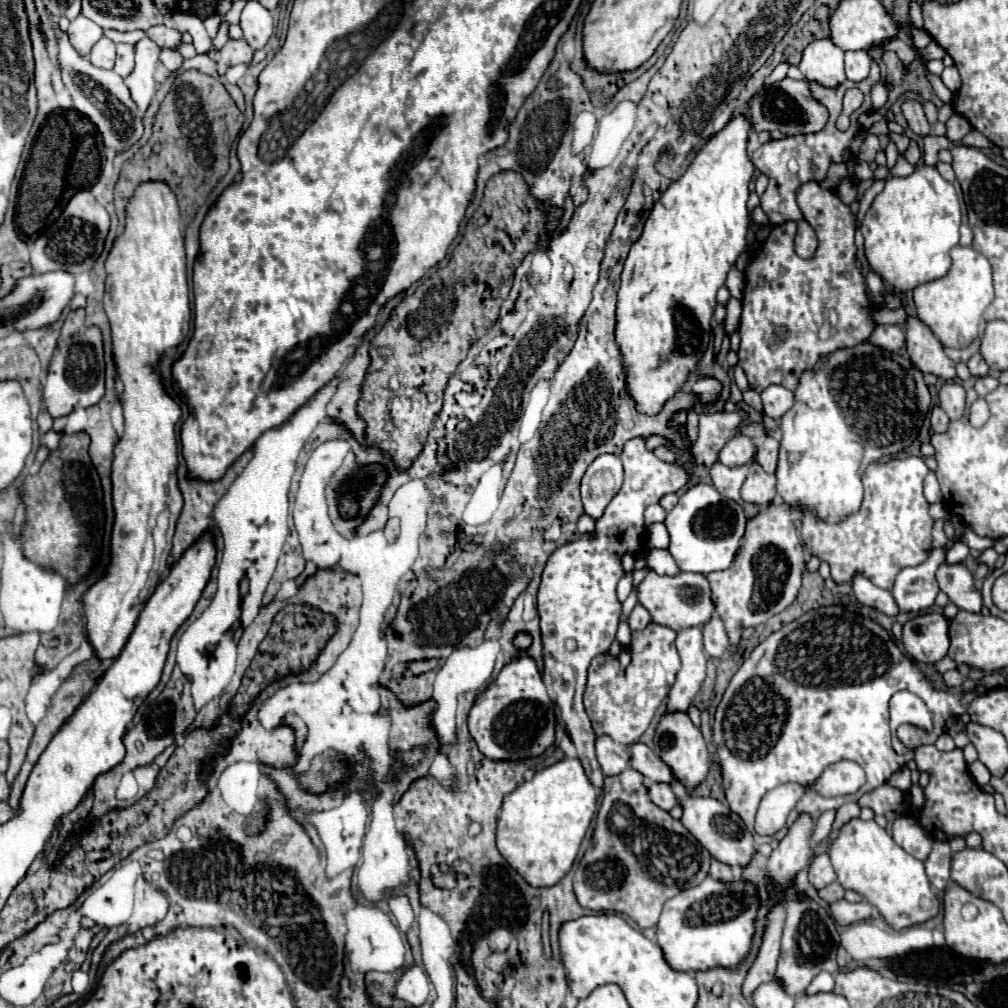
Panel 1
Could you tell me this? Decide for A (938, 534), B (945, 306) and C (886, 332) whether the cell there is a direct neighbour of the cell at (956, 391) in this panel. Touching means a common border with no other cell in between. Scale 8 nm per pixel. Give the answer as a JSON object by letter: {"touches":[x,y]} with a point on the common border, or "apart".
{"A":"apart","B":"apart","C":"apart"}

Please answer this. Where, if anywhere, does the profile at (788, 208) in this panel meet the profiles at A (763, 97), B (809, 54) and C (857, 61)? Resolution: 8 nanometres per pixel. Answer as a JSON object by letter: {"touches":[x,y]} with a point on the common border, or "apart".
{"A":{"touches":[819,103]},"B":{"touches":[827,86]},"C":{"touches":[862,79]}}

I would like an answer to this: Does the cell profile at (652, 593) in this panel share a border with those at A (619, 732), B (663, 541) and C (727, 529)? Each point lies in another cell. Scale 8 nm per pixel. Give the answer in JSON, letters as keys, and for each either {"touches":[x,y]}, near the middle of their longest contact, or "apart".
{"A":{"touches":[664,625]},"B":"apart","C":{"touches":[694,572]}}

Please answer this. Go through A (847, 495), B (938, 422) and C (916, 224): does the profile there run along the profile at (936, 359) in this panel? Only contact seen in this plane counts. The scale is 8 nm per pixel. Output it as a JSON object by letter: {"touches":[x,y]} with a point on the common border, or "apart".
{"A":{"touches":[915,365]},"B":"apart","C":"apart"}

